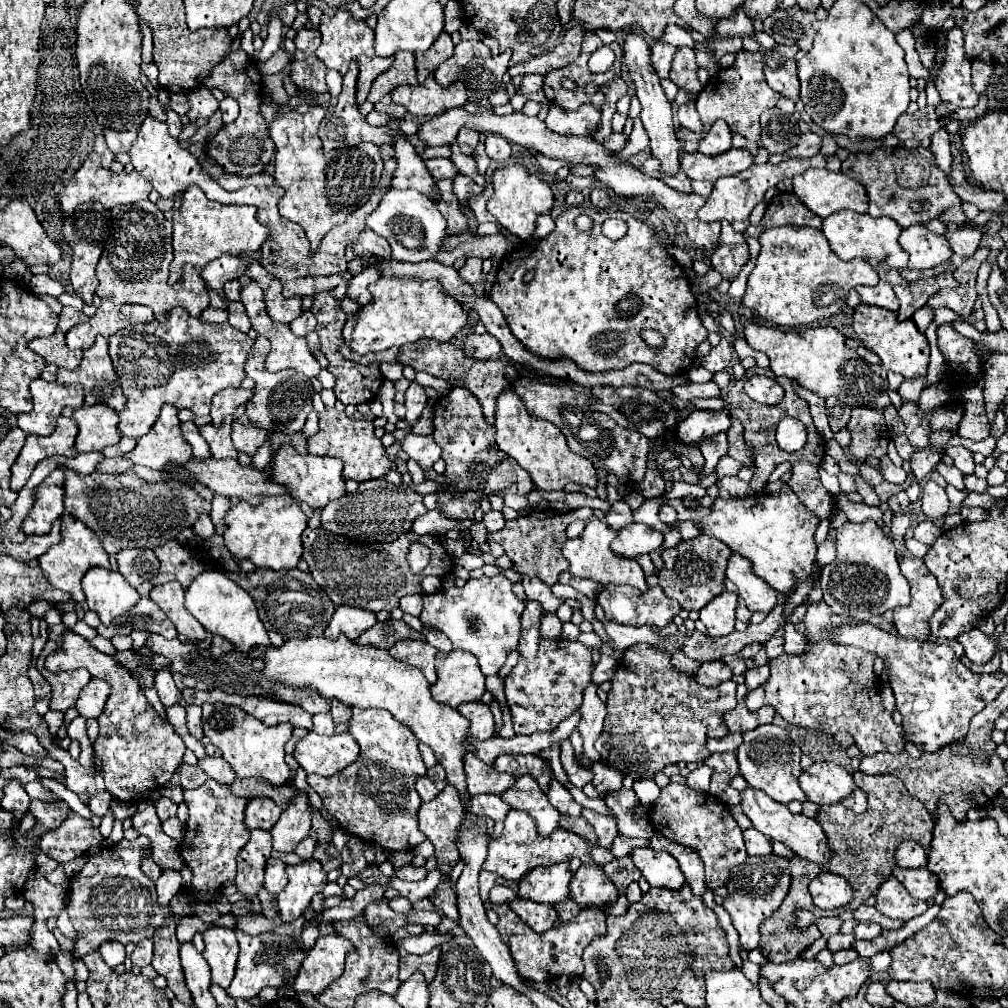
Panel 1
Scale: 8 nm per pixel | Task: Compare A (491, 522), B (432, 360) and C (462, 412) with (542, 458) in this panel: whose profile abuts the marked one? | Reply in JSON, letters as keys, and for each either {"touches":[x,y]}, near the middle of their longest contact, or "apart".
{"A":"apart","B":{"touches":[496,403]},"C":{"touches":[511,457]}}

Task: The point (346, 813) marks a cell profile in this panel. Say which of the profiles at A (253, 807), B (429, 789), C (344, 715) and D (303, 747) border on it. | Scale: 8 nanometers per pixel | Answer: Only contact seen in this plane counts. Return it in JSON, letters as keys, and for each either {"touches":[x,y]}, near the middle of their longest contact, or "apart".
{"A":"apart","B":{"touches":[416,789]},"C":{"touches":[351,715]},"D":{"touches":[346,765]}}

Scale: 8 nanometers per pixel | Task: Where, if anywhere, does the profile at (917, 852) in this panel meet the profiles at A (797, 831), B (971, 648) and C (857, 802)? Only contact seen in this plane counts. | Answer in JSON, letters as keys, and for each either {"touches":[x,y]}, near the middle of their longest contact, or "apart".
{"A":"apart","B":"apart","C":"apart"}

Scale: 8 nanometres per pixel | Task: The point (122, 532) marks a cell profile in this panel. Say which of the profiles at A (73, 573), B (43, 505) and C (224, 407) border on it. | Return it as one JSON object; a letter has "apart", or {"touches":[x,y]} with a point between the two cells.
{"A":{"touches":[91,529]},"B":{"touches":[64,490]},"C":"apart"}

